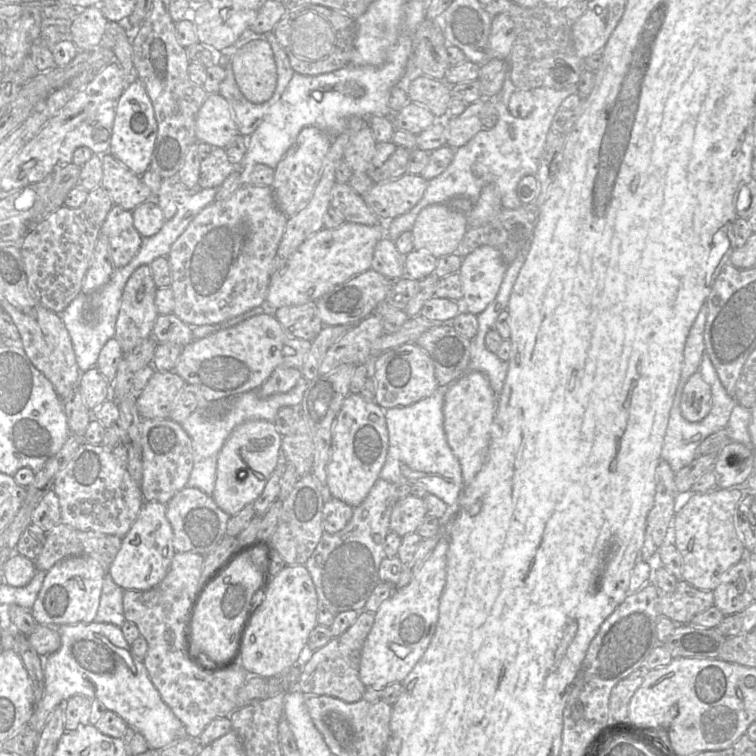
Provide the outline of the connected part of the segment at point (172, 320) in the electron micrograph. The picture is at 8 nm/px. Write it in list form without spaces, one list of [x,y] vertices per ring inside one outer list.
[[[173,313],[158,315],[151,335],[157,343],[170,342],[181,347],[194,340],[192,328]]]

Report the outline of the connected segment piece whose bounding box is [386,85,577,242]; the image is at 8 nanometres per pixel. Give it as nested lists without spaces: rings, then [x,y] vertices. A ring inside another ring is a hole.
[[[576,85],[559,90],[539,87],[531,92],[533,109],[525,118],[512,116],[499,96],[485,98],[493,99],[498,115],[496,125],[491,129],[482,129],[464,146],[455,149],[454,158],[447,169],[439,176],[427,181],[427,188],[421,200],[407,213],[386,222],[386,236],[390,240],[395,242],[402,233],[411,231],[418,214],[426,206],[447,203],[453,197],[468,197],[477,201],[481,189],[488,184],[497,186],[504,208],[517,209],[522,205],[517,196],[517,185],[524,176],[536,175],[553,117],[562,101],[576,94],[577,88]],[[509,127],[515,131],[514,138],[511,138],[508,133]]]

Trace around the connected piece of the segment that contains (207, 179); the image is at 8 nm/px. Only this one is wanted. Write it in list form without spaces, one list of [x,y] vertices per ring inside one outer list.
[[[213,147],[210,155],[202,159],[200,163],[198,186],[202,189],[218,189],[225,179],[237,168],[228,160],[225,149]]]

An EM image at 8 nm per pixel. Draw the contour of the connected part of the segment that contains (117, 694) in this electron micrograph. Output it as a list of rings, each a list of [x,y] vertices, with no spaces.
[[[77,623],[57,627],[61,638],[59,649],[43,657],[44,694],[36,704],[28,726],[40,734],[53,710],[74,695],[84,695],[89,699],[98,699],[107,710],[119,715],[130,727],[135,728],[146,739],[149,748],[161,750],[179,740],[188,737],[185,726],[162,700],[153,685],[147,669],[125,640],[120,627],[111,623]]]

